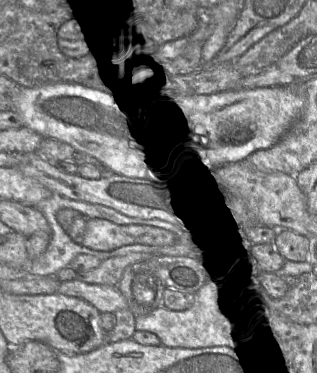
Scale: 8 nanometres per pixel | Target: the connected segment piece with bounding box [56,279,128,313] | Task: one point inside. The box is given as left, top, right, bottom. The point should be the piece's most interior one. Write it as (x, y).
(105, 298)

